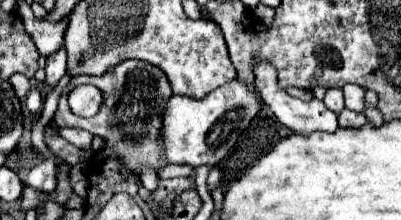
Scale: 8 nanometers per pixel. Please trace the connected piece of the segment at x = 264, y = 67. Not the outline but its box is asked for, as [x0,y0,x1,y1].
[253,59,337,135]

